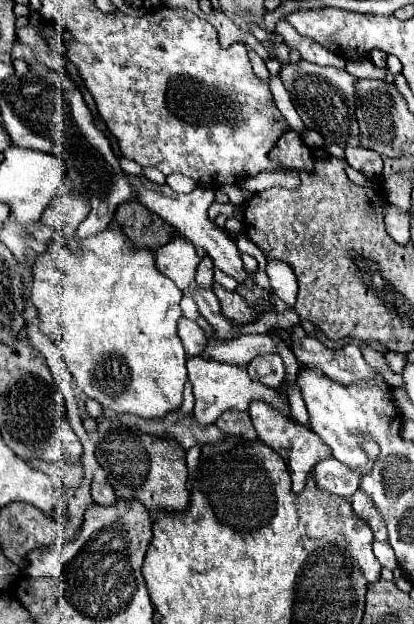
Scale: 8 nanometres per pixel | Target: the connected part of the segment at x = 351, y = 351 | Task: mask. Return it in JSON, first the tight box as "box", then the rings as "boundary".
{"box":[290,335,376,383],"boundary":[[[290,335],[292,351],[304,365],[318,367],[324,375],[338,383],[360,381],[376,371],[364,361],[356,345],[344,345],[342,349],[328,349],[318,339],[298,339]]]}

